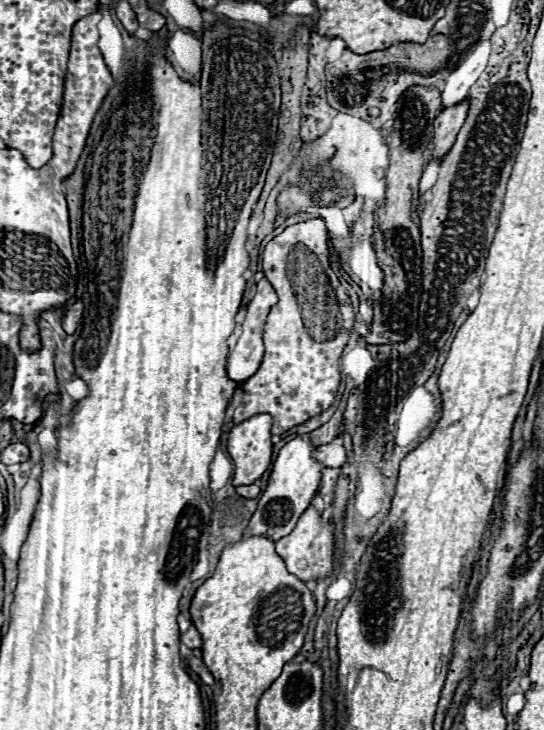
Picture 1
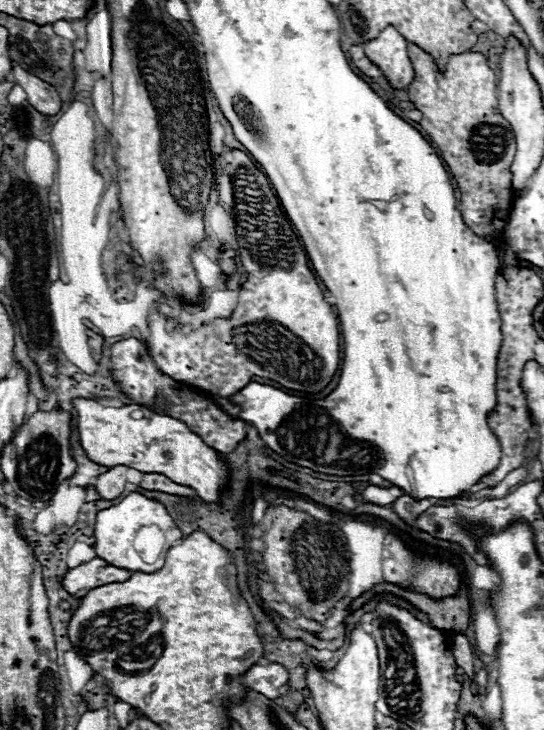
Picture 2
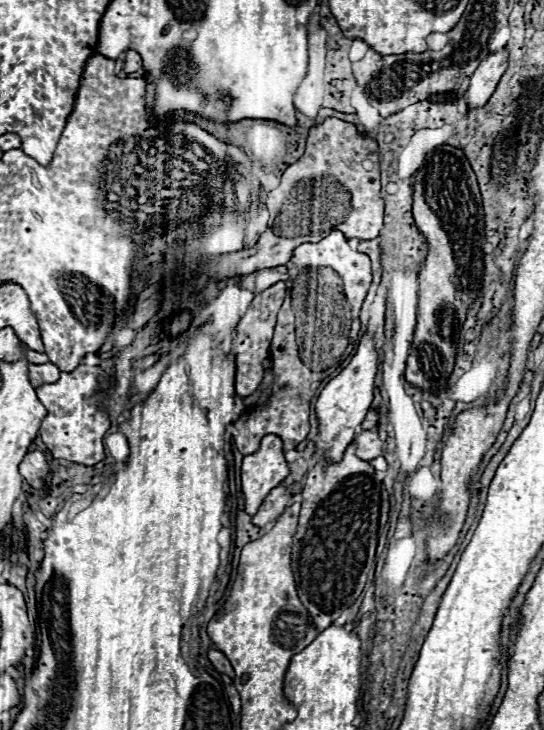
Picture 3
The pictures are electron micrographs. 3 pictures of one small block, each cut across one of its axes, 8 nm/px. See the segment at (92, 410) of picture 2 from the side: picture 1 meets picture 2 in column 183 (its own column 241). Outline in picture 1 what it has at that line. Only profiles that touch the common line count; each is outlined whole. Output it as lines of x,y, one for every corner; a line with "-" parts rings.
256,414
236,426
228,434
228,454
234,462
234,486
254,484
270,466
270,414

